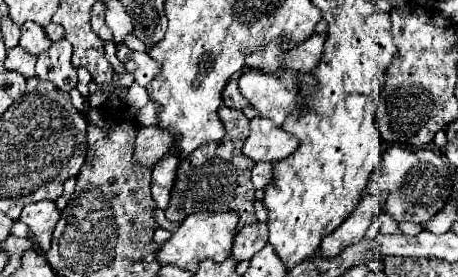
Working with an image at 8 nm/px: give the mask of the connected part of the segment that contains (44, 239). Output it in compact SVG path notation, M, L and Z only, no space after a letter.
M37 201L37 203L23 207L19 221L23 221L31 229L37 245L41 247L41 251L47 253L51 247L53 229L59 221L59 209L55 207L55 203L53 201Z

